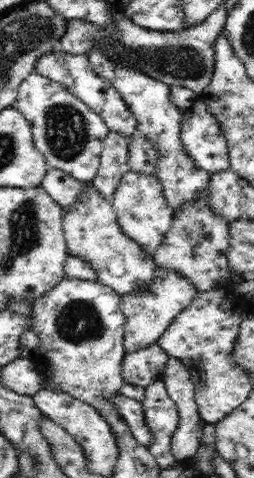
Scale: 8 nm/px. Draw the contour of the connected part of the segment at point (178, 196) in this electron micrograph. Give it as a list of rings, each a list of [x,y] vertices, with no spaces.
[[[90,52],[88,55],[90,56],[90,63],[94,66],[98,75],[109,79],[112,85],[118,90],[119,96],[122,98],[123,103],[126,104],[127,110],[134,118],[137,135],[143,136],[146,144],[151,145],[151,149],[155,153],[153,173],[164,186],[168,204],[174,206],[174,209],[178,209],[186,200],[189,200],[192,196],[196,196],[196,193],[208,184],[211,179],[211,173],[200,168],[195,163],[195,159],[190,156],[190,153],[186,151],[182,143],[181,129],[185,109],[174,102],[172,88],[169,85],[158,80],[150,79],[136,71],[127,71],[127,69],[123,69],[119,65],[114,65],[110,60],[102,57],[100,52]]]

